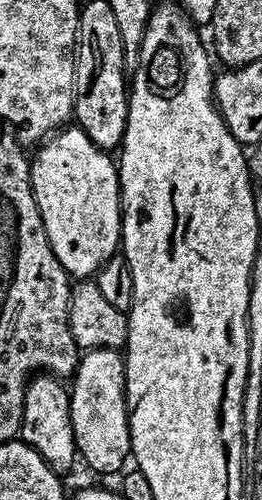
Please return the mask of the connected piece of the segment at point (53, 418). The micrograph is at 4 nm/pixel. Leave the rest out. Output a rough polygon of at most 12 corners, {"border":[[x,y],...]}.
{"border":[[63,379],[26,383],[20,438],[50,465],[73,468],[78,448]]}

